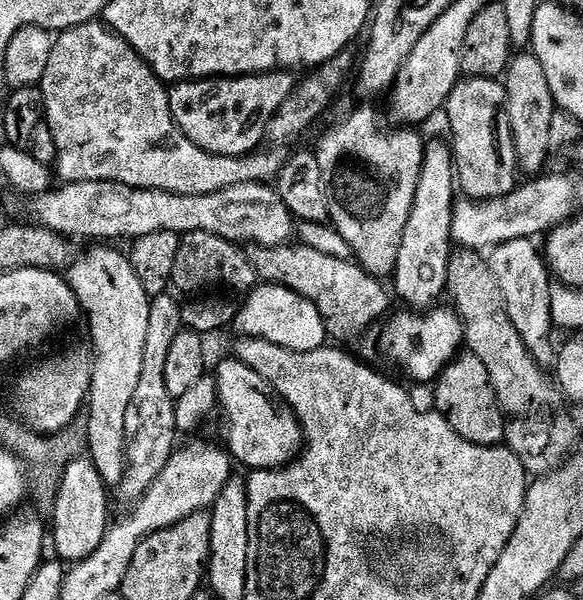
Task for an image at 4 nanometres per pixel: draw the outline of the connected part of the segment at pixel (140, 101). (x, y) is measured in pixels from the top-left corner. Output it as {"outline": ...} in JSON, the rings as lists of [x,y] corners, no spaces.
{"outline":[[[103,22],[78,24],[72,28],[64,28],[62,32],[55,36],[53,54],[49,54],[49,67],[45,70],[45,78],[41,87],[43,90],[45,123],[49,126],[49,130],[53,130],[53,142],[57,142],[57,158],[53,168],[57,173],[58,179],[68,184],[73,182],[117,182],[130,188],[152,188],[162,192],[200,196],[201,194],[217,194],[217,190],[229,190],[229,186],[237,186],[238,184],[270,185],[272,182],[278,181],[281,170],[287,164],[289,152],[283,146],[267,146],[262,150],[248,152],[245,156],[218,156],[212,152],[206,152],[204,148],[193,143],[179,129],[179,123],[173,118],[171,113],[171,93],[168,85],[159,80],[157,74],[153,74],[153,70],[141,58],[141,54],[137,54],[137,50],[133,50],[133,46],[129,46],[129,42],[125,38],[121,38],[116,32],[111,31],[106,23]]]}

